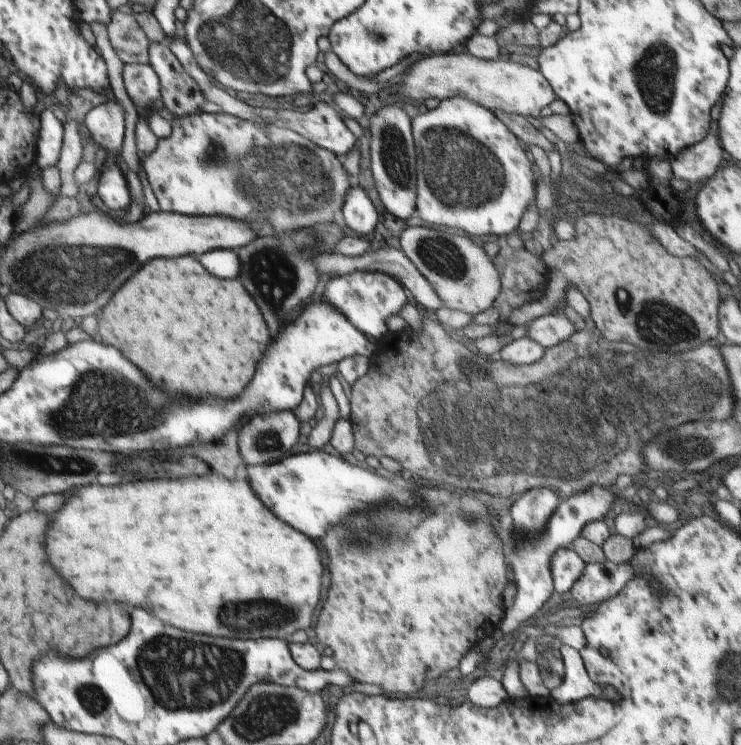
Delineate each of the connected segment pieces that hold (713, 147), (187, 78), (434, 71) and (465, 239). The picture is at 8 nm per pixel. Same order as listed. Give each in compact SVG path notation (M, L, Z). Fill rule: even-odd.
M713 122L712 130L708 130L706 138L696 143L696 146L682 150L676 158L672 159L675 178L691 185L706 181L714 176L720 162L723 162L722 154L724 154L724 148L720 144L718 124L715 125Z
M168 42L152 43L151 65L163 82L163 101L168 110L176 117L204 113L201 106L210 100Z
M468 52L422 56L402 78L400 84L402 88L398 94L409 98L409 102L424 103L428 98L441 101L461 96L491 111L502 110L508 114L537 118L540 117L540 110L558 97L539 68L522 66L508 60L484 60Z
M423 225L418 228L406 228L400 236L400 244L404 254L407 254L424 278L435 287L439 297L443 299L444 307L476 316L480 310L486 310L500 294L498 268L492 266L486 250L476 246L470 236L458 234L456 230L445 230L444 227L428 228Z

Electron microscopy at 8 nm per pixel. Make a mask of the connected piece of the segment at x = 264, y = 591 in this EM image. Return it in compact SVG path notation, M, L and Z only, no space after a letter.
M210 474L208 478L176 478L176 480L156 480L156 482L132 482L124 486L110 486L104 488L100 484L84 486L80 494L76 494L68 506L64 506L58 514L54 514L54 524L48 540L50 556L56 568L66 576L68 582L84 598L98 600L98 602L126 602L126 604L138 604L148 610L156 610L164 622L178 626L188 632L204 632L214 636L226 636L226 638L280 638L289 640L296 630L308 630L312 624L312 616L316 612L316 606L322 596L322 552L320 548L302 532L294 530L290 524L276 518L262 500L254 494L252 486L246 480L234 478L226 480L218 474Z

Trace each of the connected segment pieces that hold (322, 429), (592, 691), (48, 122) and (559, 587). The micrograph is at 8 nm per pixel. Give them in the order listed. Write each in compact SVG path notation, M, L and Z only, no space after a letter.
M323 384L317 389L318 398L322 403L322 418L316 422L316 426L312 429L309 434L309 445L321 450L328 442L336 422L341 418L338 412L338 404L332 394L332 390L329 384Z
M558 645L565 666L562 684L550 691L550 697L558 704L578 702L587 696L610 700L618 704L620 692L608 684L594 684L587 674L580 651L568 645Z
M52 108L42 109L44 134L40 138L39 157L37 164L40 169L48 170L60 162L60 154L64 148L64 124L54 114Z
M571 547L560 549L552 558L551 573L554 575L555 591L568 592L580 574L584 572L586 563Z

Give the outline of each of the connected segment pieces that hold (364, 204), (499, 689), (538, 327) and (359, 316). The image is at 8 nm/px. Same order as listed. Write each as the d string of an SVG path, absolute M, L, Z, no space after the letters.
M358 184L352 186L351 192L348 193L343 206L343 216L350 232L356 232L358 236L364 237L364 234L370 234L377 230L378 213L376 213L376 208Z
M492 671L483 678L475 679L463 692L468 694L469 702L476 706L484 706L484 708L498 706L510 698L501 680L497 679Z
M547 314L535 318L528 328L528 336L534 338L540 346L548 348L568 340L576 328L565 314Z
M355 272L354 274L346 274L342 278L329 279L326 282L322 299L328 302L330 306L336 306L336 310L342 311L364 334L368 334L368 336L372 336L377 340L388 334L388 322L392 322L392 318L396 318L396 314L404 314L404 306L408 306L409 302L413 302L412 293L408 294L408 287L405 287L400 279L392 278L389 274Z

